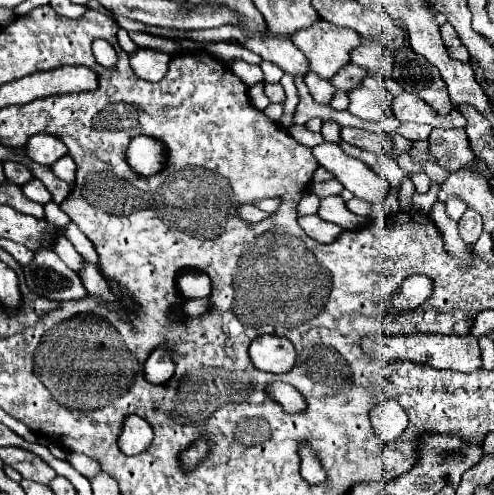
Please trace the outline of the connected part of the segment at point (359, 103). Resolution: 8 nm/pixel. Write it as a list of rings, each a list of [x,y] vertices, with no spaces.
[[[365,77],[361,87],[349,93],[349,107],[347,111],[359,119],[379,121],[383,117],[391,117],[391,103],[393,97],[385,89],[381,77]]]

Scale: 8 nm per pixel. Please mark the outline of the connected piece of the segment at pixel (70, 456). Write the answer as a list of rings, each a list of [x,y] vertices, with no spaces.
[[[67,453],[67,461],[81,473],[81,475],[85,475],[87,479],[91,479],[93,475],[97,475],[99,471],[101,471],[101,467],[99,467],[99,463],[95,463],[93,459],[89,459],[89,457],[85,457],[85,455],[79,455],[79,453]]]

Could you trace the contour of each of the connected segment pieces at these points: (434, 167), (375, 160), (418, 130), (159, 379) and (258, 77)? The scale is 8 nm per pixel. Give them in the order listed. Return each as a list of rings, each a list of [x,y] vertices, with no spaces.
[[[427,161],[425,165],[423,165],[423,169],[425,169],[425,173],[431,177],[431,181],[433,183],[437,183],[437,185],[443,185],[443,179],[447,179],[447,171],[445,169],[441,169],[435,161]]]
[[[340,141],[341,149],[349,155],[355,157],[359,161],[363,161],[367,167],[371,167],[375,173],[379,173],[383,179],[387,179],[391,185],[399,185],[405,179],[405,171],[397,165],[397,161],[393,157],[383,157],[383,155],[375,155],[375,153],[367,153],[363,149],[351,147],[349,143]]]
[[[404,123],[399,126],[396,133],[411,141],[427,141],[431,127],[426,124]]]
[[[155,349],[145,361],[145,379],[153,385],[167,383],[173,377],[173,371],[175,371],[173,355],[167,349]]]
[[[235,59],[230,62],[229,66],[233,73],[239,75],[239,79],[243,79],[243,83],[249,85],[249,87],[263,81],[263,71],[261,71],[259,65],[249,65],[241,59]]]

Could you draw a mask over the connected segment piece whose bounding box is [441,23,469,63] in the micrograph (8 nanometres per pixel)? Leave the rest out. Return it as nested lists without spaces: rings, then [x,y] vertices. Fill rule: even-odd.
[[[451,23],[441,25],[441,37],[443,37],[443,43],[445,43],[451,59],[457,59],[457,61],[463,61],[463,63],[469,61],[469,53],[467,53],[467,49],[463,47],[461,39],[455,35],[455,29],[451,27]]]

